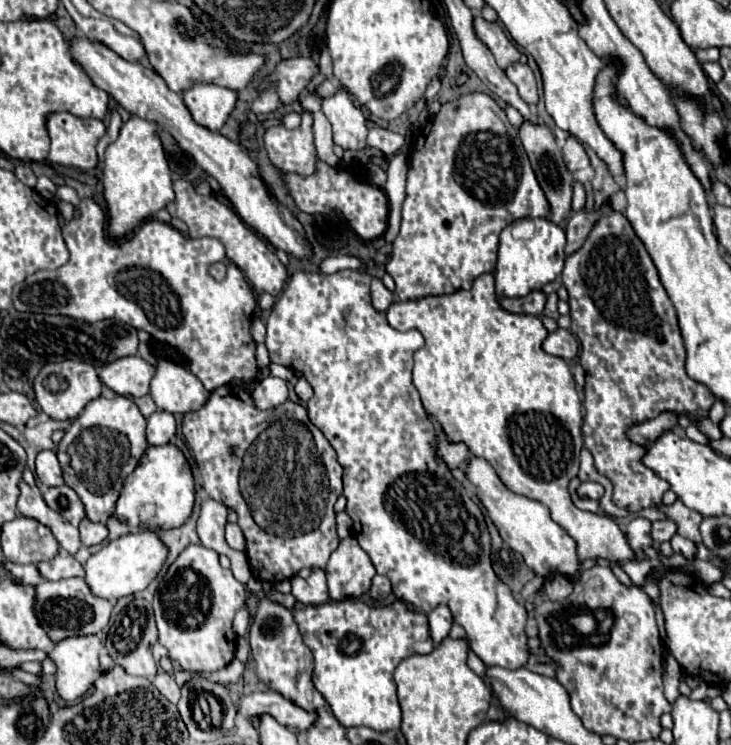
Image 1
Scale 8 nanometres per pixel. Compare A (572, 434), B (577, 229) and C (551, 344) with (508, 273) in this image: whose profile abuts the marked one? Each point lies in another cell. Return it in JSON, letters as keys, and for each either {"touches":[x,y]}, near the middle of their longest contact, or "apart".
{"A":{"touches":[494,286]},"B":{"touches":[565,243]},"C":"apart"}

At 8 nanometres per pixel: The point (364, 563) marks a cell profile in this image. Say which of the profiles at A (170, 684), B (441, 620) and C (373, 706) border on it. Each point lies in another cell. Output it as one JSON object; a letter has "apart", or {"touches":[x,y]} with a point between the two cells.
{"A":"apart","B":"apart","C":{"touches":[346,599]}}

